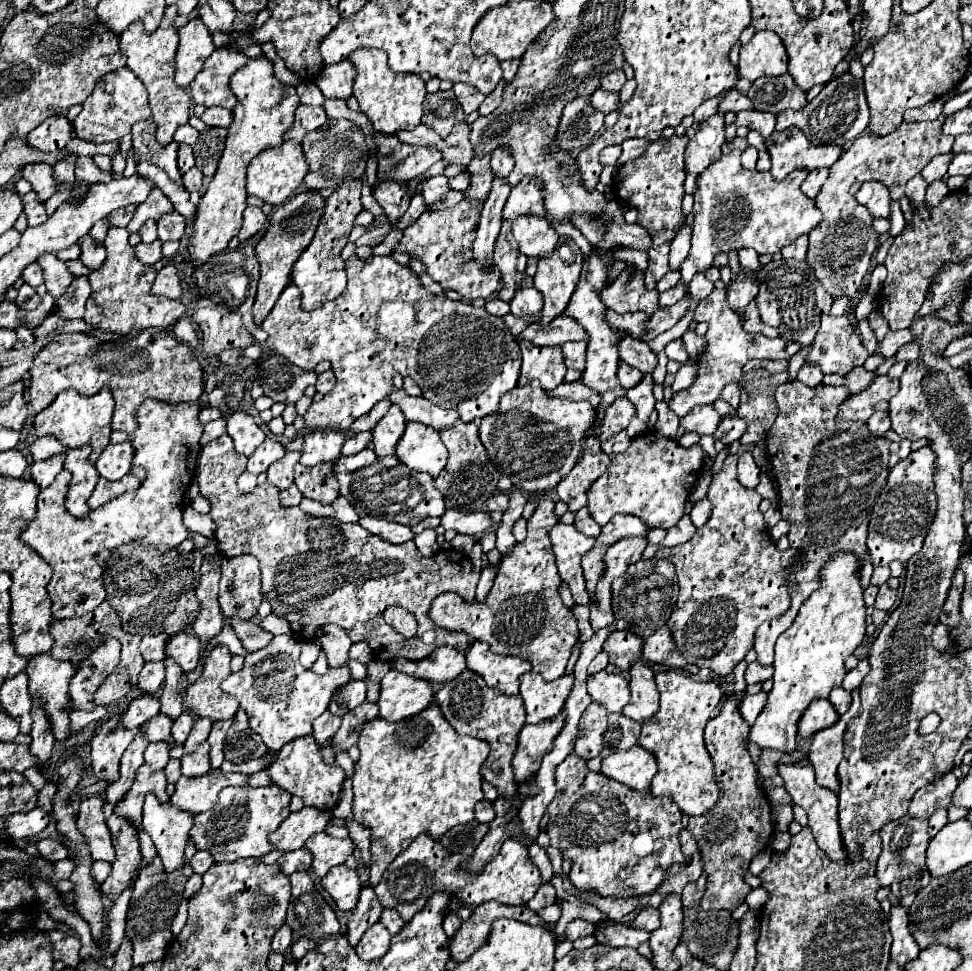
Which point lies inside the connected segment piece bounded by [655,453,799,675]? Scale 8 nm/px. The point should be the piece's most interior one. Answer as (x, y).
(732, 577)

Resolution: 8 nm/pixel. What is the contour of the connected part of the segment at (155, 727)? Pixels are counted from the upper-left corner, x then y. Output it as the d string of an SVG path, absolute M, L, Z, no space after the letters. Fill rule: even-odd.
M159 713L157 717L151 717L151 721L147 721L143 727L141 727L141 731L143 731L143 737L147 737L149 741L161 741L161 739L165 739L169 745L173 745L175 741L171 739L171 719L167 717L167 715L163 715L163 713Z

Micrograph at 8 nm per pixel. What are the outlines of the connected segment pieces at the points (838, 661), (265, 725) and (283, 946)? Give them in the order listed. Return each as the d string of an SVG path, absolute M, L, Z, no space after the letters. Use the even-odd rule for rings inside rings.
M839 553L833 557L821 573L821 587L815 591L799 609L793 625L779 637L775 645L775 675L773 689L769 691L767 705L759 713L755 725L749 731L749 743L759 745L759 749L775 749L781 753L793 753L797 749L797 727L805 713L805 709L815 699L827 699L833 687L839 687L843 675L847 673L843 661L849 657L865 637L865 603L863 603L863 587L859 585L859 563L851 553Z
M245 657L243 669L239 673L229 675L221 683L221 689L223 693L239 701L241 709L249 717L251 729L263 737L271 753L279 751L285 743L297 737L311 735L313 721L329 707L333 693L339 687L347 685L351 679L351 671L347 665L329 667L325 675L317 675L311 669L301 667L300 661L295 661L295 657L291 657L291 661L287 661L287 689L283 689L283 693L263 693L263 689L259 689L259 681L263 681L263 669L259 669L259 665L263 665L263 657Z
M283 925L283 927L275 933L273 943L271 943L271 949L273 949L275 953L281 953L281 955L283 955L289 947L291 947L291 929L287 929L287 925Z

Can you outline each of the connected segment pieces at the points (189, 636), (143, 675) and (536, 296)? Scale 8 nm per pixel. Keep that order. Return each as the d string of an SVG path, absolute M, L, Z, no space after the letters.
M183 631L179 635L173 635L167 643L167 655L171 655L185 673L191 673L197 669L201 653L201 639L195 633Z
M163 661L145 663L143 671L139 673L139 685L137 687L147 695L157 695L163 681L165 681L165 665L163 665Z
M519 289L511 299L511 313L515 317L535 315L539 309L543 309L543 297L537 289Z

